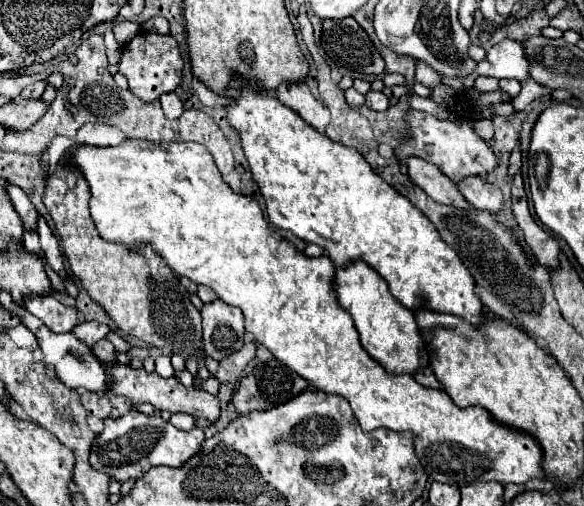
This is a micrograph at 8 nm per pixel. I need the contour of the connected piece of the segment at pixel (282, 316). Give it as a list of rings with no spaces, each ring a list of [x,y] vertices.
[[[125,140],[121,146],[115,146],[115,148],[99,148],[99,146],[77,146],[77,148],[71,148],[71,160],[75,162],[75,166],[83,172],[85,180],[89,182],[91,186],[91,216],[95,220],[95,226],[99,230],[99,234],[103,234],[105,240],[111,240],[111,242],[121,242],[129,248],[133,248],[137,242],[149,242],[153,244],[153,248],[163,256],[163,260],[169,264],[169,268],[177,274],[177,276],[187,276],[191,278],[193,282],[197,284],[205,284],[209,288],[213,288],[217,292],[217,296],[231,304],[231,306],[237,306],[241,308],[243,312],[243,318],[245,318],[245,330],[249,334],[253,334],[253,338],[263,344],[265,348],[269,348],[275,358],[291,368],[293,372],[297,372],[299,376],[303,376],[309,384],[313,384],[315,388],[323,390],[323,392],[331,392],[331,394],[339,394],[343,398],[347,398],[347,402],[351,404],[351,410],[355,414],[355,418],[359,420],[361,428],[363,430],[375,430],[375,428],[391,428],[395,432],[401,432],[401,430],[411,430],[415,434],[415,452],[425,468],[425,472],[429,474],[431,480],[435,482],[445,482],[445,484],[455,484],[455,486],[465,486],[465,484],[471,484],[471,482],[485,482],[485,480],[499,480],[501,484],[525,484],[533,478],[539,478],[539,480],[545,480],[543,476],[543,470],[541,470],[541,450],[539,450],[539,444],[529,436],[529,434],[519,434],[517,430],[509,428],[509,426],[501,426],[497,424],[483,408],[459,408],[453,404],[453,400],[445,394],[445,390],[431,390],[431,388],[425,388],[421,384],[415,382],[415,378],[411,374],[399,374],[399,376],[389,376],[385,372],[385,368],[375,362],[361,346],[359,342],[359,334],[353,326],[353,318],[347,310],[339,308],[337,304],[337,294],[333,290],[333,276],[335,276],[335,266],[333,262],[327,258],[327,256],[321,256],[321,258],[311,258],[303,252],[299,252],[289,240],[281,238],[277,232],[273,232],[269,228],[269,224],[265,222],[263,218],[263,212],[261,212],[261,206],[249,198],[249,196],[243,196],[243,194],[235,194],[227,182],[221,178],[221,172],[217,170],[211,154],[205,150],[205,146],[201,144],[195,144],[195,142],[173,142],[173,144],[155,144],[155,142],[145,142],[145,140]]]

